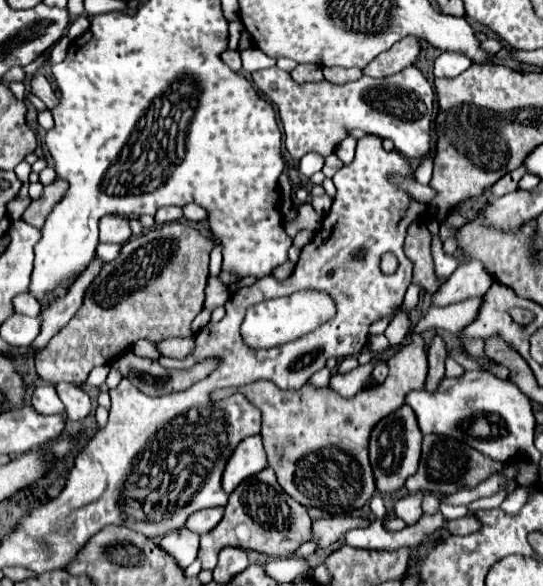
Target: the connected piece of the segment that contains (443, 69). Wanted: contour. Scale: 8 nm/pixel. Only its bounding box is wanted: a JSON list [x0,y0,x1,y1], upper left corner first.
[434,52,472,78]

